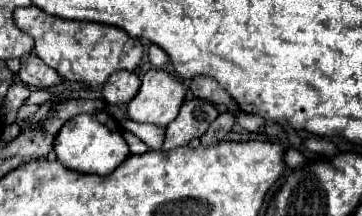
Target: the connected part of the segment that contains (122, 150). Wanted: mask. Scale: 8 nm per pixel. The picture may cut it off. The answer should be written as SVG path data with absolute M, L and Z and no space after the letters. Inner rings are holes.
M106 112L78 114L70 118L56 136L54 152L64 162L64 166L86 174L112 174L130 156L120 124Z

